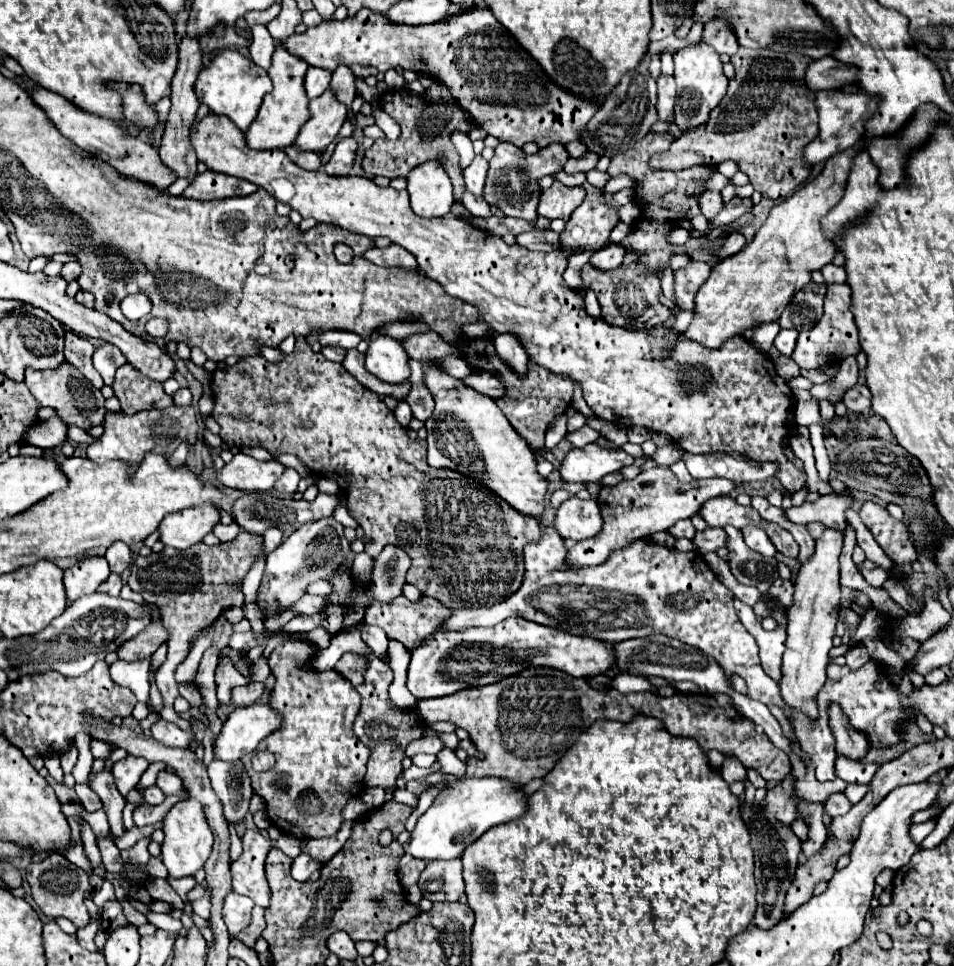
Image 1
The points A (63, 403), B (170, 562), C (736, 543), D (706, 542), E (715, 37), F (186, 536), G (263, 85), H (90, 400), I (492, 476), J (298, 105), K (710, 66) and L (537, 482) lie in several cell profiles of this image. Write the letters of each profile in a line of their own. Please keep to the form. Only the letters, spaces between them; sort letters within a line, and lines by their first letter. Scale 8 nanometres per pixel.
A H
B
C
D
E
F
G
I L
J
K

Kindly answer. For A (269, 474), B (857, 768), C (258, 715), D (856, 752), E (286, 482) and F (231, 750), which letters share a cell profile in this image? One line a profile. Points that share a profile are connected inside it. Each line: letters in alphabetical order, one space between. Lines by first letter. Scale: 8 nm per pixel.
A
B
C F
D
E

